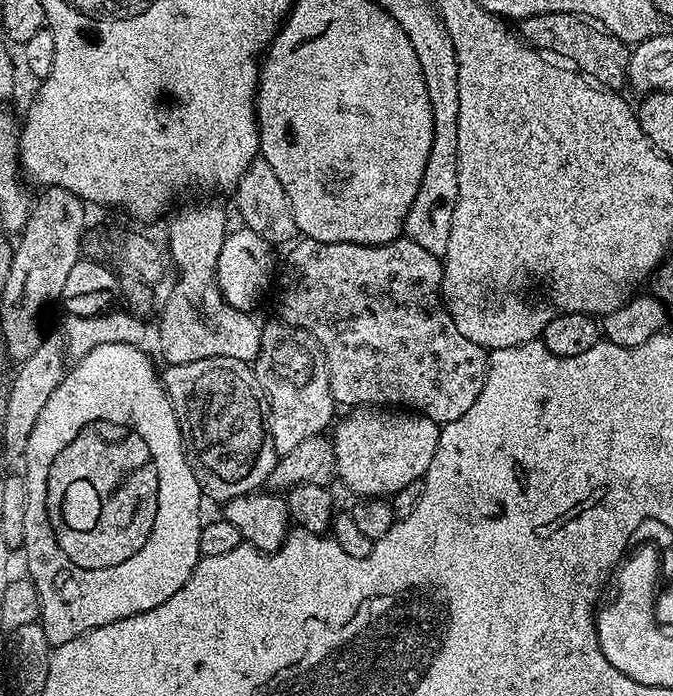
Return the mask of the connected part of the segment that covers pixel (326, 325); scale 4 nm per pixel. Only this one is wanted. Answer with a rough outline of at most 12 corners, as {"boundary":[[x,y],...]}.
{"boundary":[[300,238],[279,319],[322,346],[337,405],[449,424],[488,352],[441,257]]}

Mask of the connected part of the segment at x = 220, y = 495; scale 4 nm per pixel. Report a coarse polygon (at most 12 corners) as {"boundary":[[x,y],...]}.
{"boundary":[[249,361],[169,364],[201,493],[257,491],[277,462]]}

